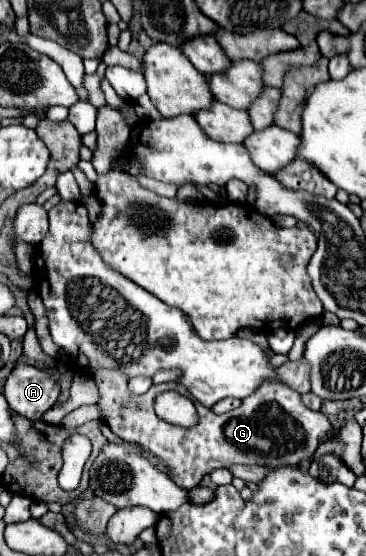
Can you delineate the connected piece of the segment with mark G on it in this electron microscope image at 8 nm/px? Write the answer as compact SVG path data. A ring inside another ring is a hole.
M95 369L95 373L91 375L99 387L99 407L103 409L103 421L109 425L109 429L121 439L139 443L141 447L157 455L161 461L165 461L173 469L171 479L187 491L197 487L199 479L205 473L211 473L219 467L227 467L231 463L257 463L263 467L295 465L303 457L313 455L313 451L321 443L321 435L327 435L327 439L333 437L331 423L327 421L327 417L321 411L307 409L301 403L301 395L293 389L287 389L279 381L261 383L261 387L253 395L243 399L241 407L223 415L213 413L213 409L203 407L199 401L193 399L199 413L199 425L183 429L165 423L155 415L153 409L155 397L163 391L177 391L185 395L187 389L183 389L179 383L153 385L145 395L133 397L127 391L127 377L123 377L123 373Z

